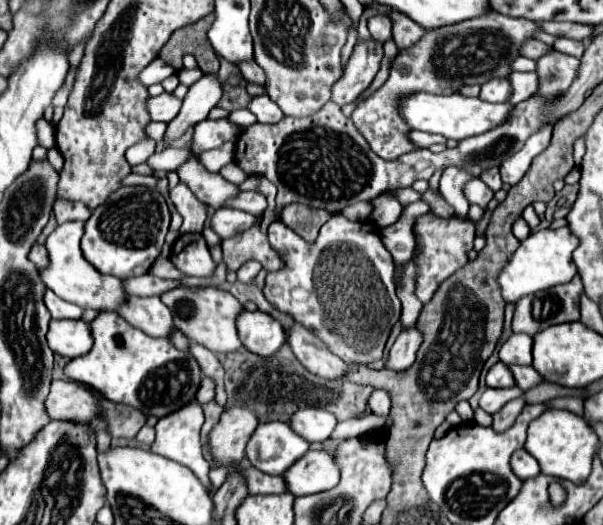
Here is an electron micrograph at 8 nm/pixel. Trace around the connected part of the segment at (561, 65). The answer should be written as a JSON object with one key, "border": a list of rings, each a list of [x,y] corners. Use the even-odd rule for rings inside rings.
{"border":[[[551,51],[537,59],[537,75],[539,75],[539,93],[545,97],[561,95],[569,89],[579,69],[579,59]]]}

